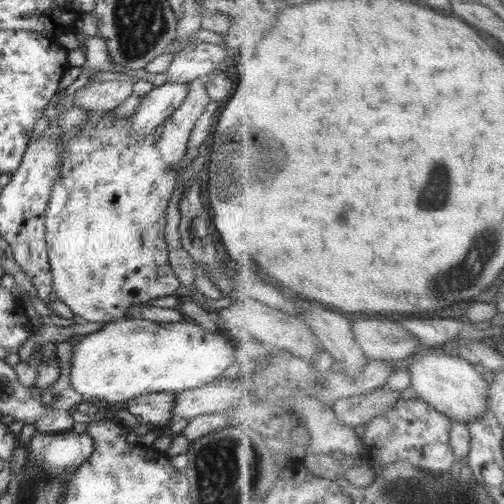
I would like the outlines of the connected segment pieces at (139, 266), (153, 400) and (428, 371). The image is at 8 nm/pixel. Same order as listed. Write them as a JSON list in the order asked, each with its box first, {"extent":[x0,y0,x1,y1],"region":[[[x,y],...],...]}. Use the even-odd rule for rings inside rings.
[{"extent":[45,36,244,323],"region":[[[230,36],[223,45],[227,45],[227,50],[228,52],[232,52],[233,55],[227,54],[227,58],[225,58],[225,64],[223,64],[223,66],[221,66],[221,68],[219,68],[219,70],[215,70],[213,72],[213,74],[210,75],[206,75],[206,76],[202,76],[201,78],[198,78],[197,80],[194,80],[192,83],[188,84],[188,100],[186,100],[186,102],[184,102],[184,104],[182,104],[182,106],[179,106],[176,109],[176,128],[164,128],[164,130],[162,130],[162,133],[160,134],[160,136],[156,136],[154,137],[154,135],[148,135],[145,136],[144,138],[141,139],[135,139],[134,137],[131,137],[129,135],[129,130],[131,130],[131,122],[130,122],[130,117],[124,117],[124,118],[118,118],[116,117],[115,113],[114,113],[114,109],[112,109],[111,111],[102,113],[100,111],[95,111],[95,110],[88,110],[87,112],[87,119],[86,119],[86,123],[84,125],[82,125],[81,127],[77,128],[74,127],[71,131],[68,132],[61,132],[58,139],[59,142],[61,142],[61,145],[59,146],[59,148],[61,148],[61,161],[60,161],[60,172],[58,173],[57,179],[53,182],[52,188],[51,188],[51,193],[50,193],[50,198],[48,201],[48,206],[46,207],[45,210],[45,241],[47,244],[47,257],[49,258],[49,263],[50,263],[50,272],[52,273],[52,278],[53,278],[53,286],[54,286],[54,292],[56,292],[56,294],[58,295],[58,300],[62,301],[65,305],[67,305],[70,310],[72,311],[72,313],[74,314],[74,316],[77,316],[78,319],[81,319],[82,322],[98,322],[98,323],[107,323],[108,321],[120,321],[124,318],[127,318],[127,312],[128,310],[133,306],[133,305],[138,305],[141,303],[144,304],[148,304],[150,302],[155,302],[156,300],[164,297],[164,296],[171,296],[171,295],[177,295],[177,290],[178,288],[180,288],[181,284],[179,282],[179,279],[176,277],[176,274],[174,272],[174,270],[171,268],[170,263],[168,261],[168,244],[166,243],[166,240],[164,239],[164,226],[166,226],[166,208],[168,208],[168,200],[170,200],[170,196],[172,196],[172,192],[174,192],[174,188],[176,188],[176,173],[177,173],[177,169],[175,169],[174,167],[178,167],[180,162],[182,162],[182,158],[184,158],[184,156],[186,156],[186,150],[188,150],[188,148],[186,147],[186,144],[188,144],[188,136],[191,135],[190,132],[192,132],[192,129],[194,128],[194,124],[196,124],[196,121],[202,116],[202,114],[204,114],[204,111],[206,110],[206,104],[208,104],[208,102],[211,102],[211,98],[208,96],[207,90],[206,90],[206,83],[210,82],[210,80],[212,80],[212,75],[215,75],[216,73],[220,73],[220,72],[229,72],[228,70],[226,70],[226,66],[231,66],[233,65],[232,62],[230,62],[230,60],[235,60],[236,56],[238,54],[240,54],[240,52],[234,52],[235,50],[240,50],[242,49],[244,46],[238,42],[237,40],[234,39],[233,36]]]},{"extent":[124,391,175,427],"region":[[[162,391],[142,394],[128,400],[124,405],[124,408],[143,424],[150,427],[168,425],[173,420],[175,393]]]},{"extent":[410,349,492,423],"region":[[[426,349],[412,356],[410,364],[412,384],[420,398],[429,402],[453,421],[467,423],[478,421],[488,411],[491,401],[492,381],[488,373],[480,373],[475,364],[460,356],[448,356]]]}]

